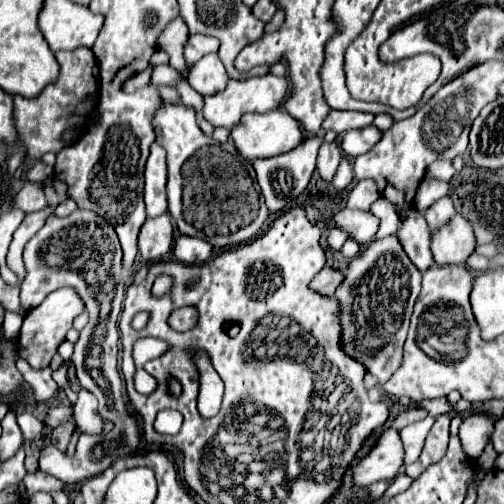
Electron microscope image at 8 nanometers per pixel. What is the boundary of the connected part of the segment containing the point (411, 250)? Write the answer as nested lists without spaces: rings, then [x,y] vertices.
[[[407,213],[407,221],[403,221],[401,229],[397,231],[397,237],[401,239],[405,253],[421,273],[425,273],[435,263],[429,251],[431,233],[421,213]]]

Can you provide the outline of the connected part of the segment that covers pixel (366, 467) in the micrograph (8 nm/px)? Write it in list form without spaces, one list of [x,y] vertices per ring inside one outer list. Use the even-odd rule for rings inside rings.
[[[387,427],[373,445],[373,449],[363,459],[359,459],[357,465],[353,467],[353,485],[361,489],[361,487],[369,487],[375,481],[391,481],[401,471],[401,467],[403,467],[403,443],[399,441],[399,431]]]

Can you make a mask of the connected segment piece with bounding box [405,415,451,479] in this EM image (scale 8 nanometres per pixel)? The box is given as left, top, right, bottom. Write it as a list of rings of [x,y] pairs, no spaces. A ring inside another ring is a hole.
[[[439,415],[435,419],[435,425],[431,427],[431,431],[425,439],[425,447],[423,447],[419,459],[405,467],[405,473],[409,477],[413,477],[413,479],[419,477],[431,463],[435,463],[443,457],[443,453],[447,451],[447,443],[449,443],[449,421],[451,421],[449,415]]]

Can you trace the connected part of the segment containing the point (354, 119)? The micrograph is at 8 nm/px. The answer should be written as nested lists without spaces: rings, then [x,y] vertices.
[[[331,111],[329,117],[323,123],[323,129],[331,129],[335,133],[345,133],[351,129],[363,129],[373,123],[371,113],[359,113],[359,111]]]

